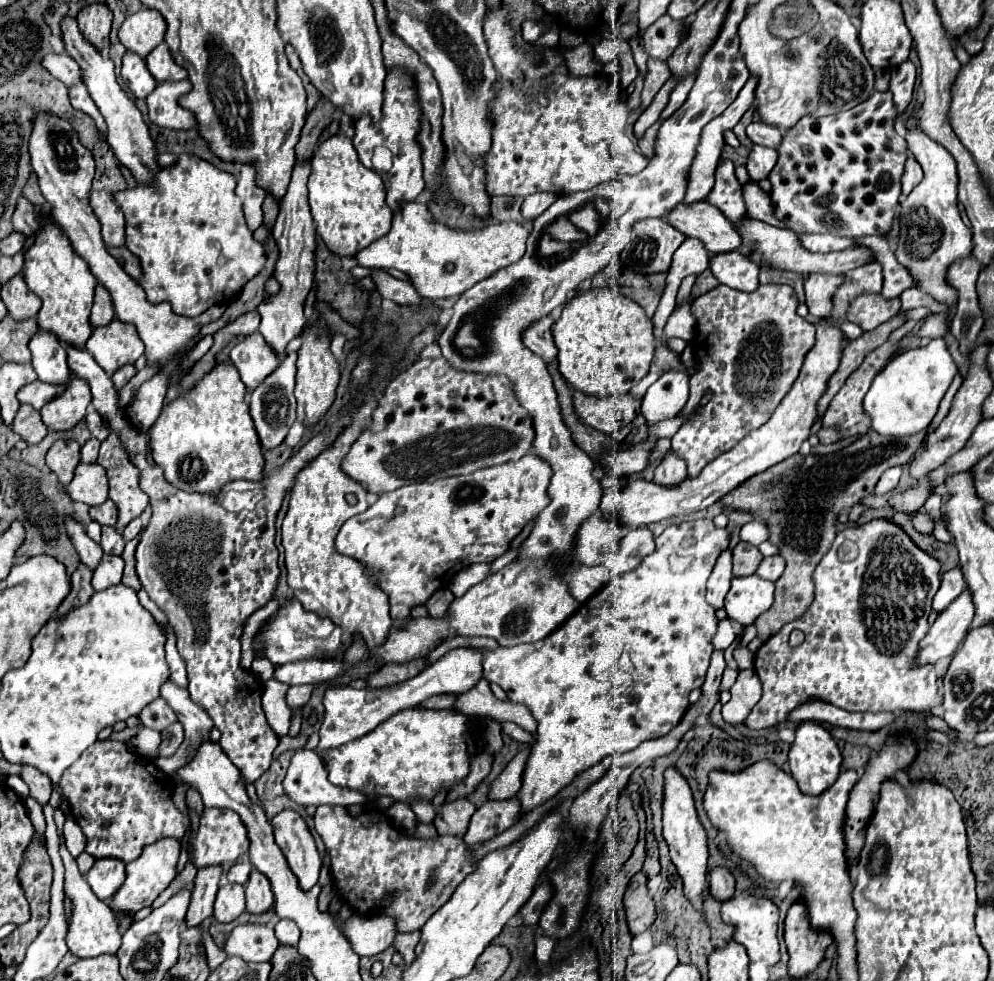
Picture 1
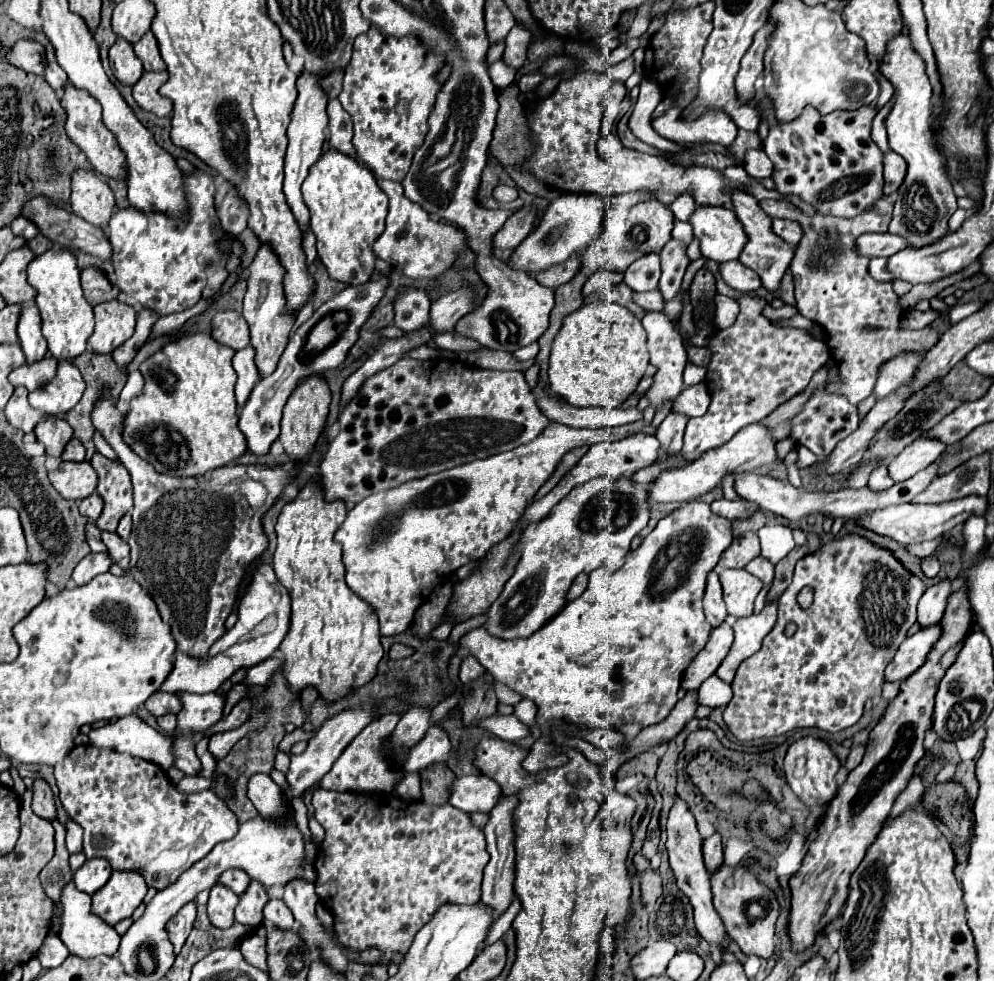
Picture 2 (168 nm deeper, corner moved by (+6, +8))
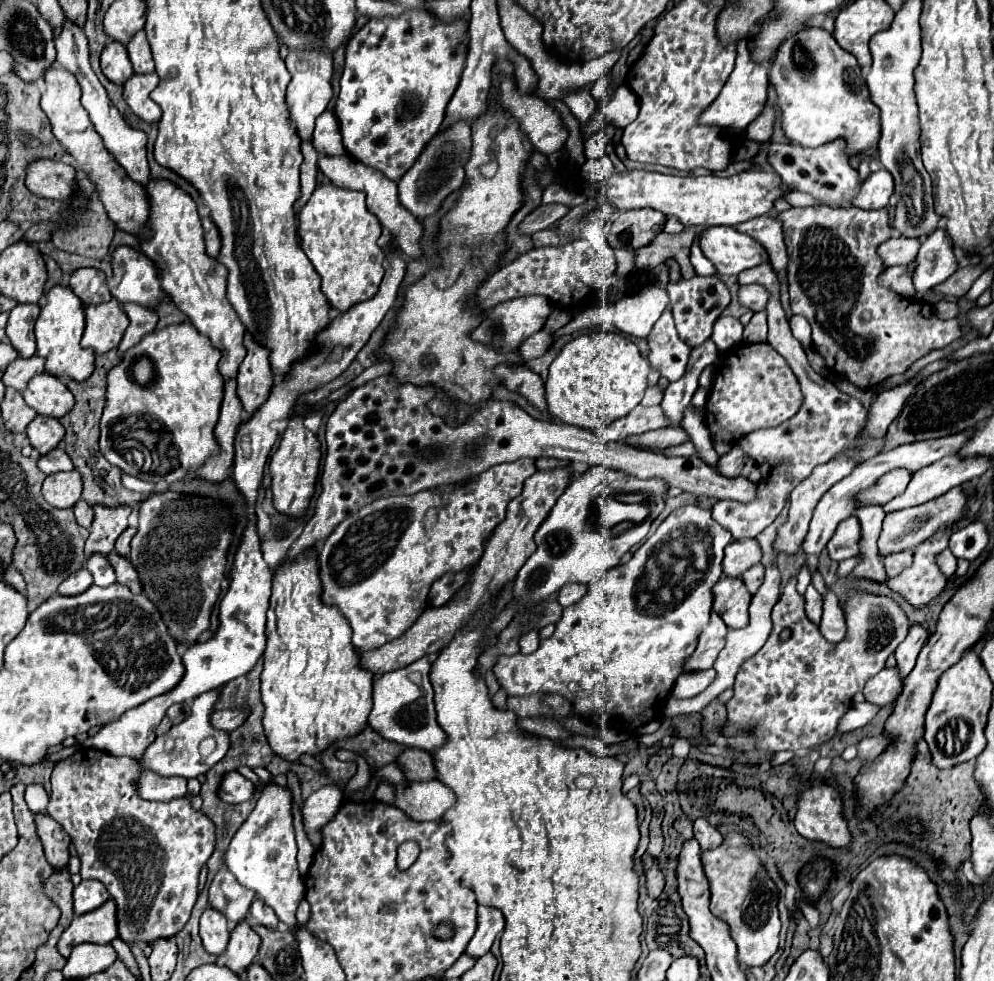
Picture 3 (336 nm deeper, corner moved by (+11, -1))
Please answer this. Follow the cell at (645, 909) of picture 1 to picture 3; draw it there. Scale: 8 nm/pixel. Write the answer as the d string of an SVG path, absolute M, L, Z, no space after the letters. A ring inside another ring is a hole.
M653 865L647 871L647 893L649 893L649 897L659 897L663 887L665 887L665 877L663 877L659 865Z

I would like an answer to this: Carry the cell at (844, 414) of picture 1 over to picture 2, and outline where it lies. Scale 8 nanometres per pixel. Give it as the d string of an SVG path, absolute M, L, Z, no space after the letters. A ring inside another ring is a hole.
M884 198L878 200L864 214L844 220L816 214L808 218L800 208L788 200L760 200L760 208L770 218L790 218L806 226L806 236L800 240L792 258L790 270L796 286L796 306L802 316L824 328L826 344L838 364L838 382L826 390L838 392L858 406L872 394L878 366L900 352L930 350L938 342L938 334L930 330L900 330L898 296L892 282L876 282L868 274L868 258L854 252L854 240L864 232L886 232L892 218L892 204ZM876 326L878 330L864 330Z

